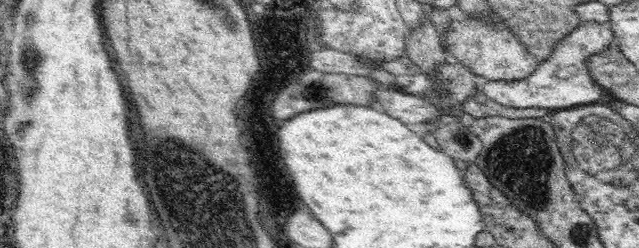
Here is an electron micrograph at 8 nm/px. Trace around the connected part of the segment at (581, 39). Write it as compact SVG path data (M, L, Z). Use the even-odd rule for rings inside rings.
M606 22L605 24L580 23L568 36L562 37L553 49L548 61L538 64L531 76L511 81L489 81L486 84L485 95L497 103L512 108L570 108L576 104L590 104L596 100L610 101L606 91L600 89L596 82L592 81L591 73L588 73L587 60L592 55L602 52L608 43L615 42L612 29Z

